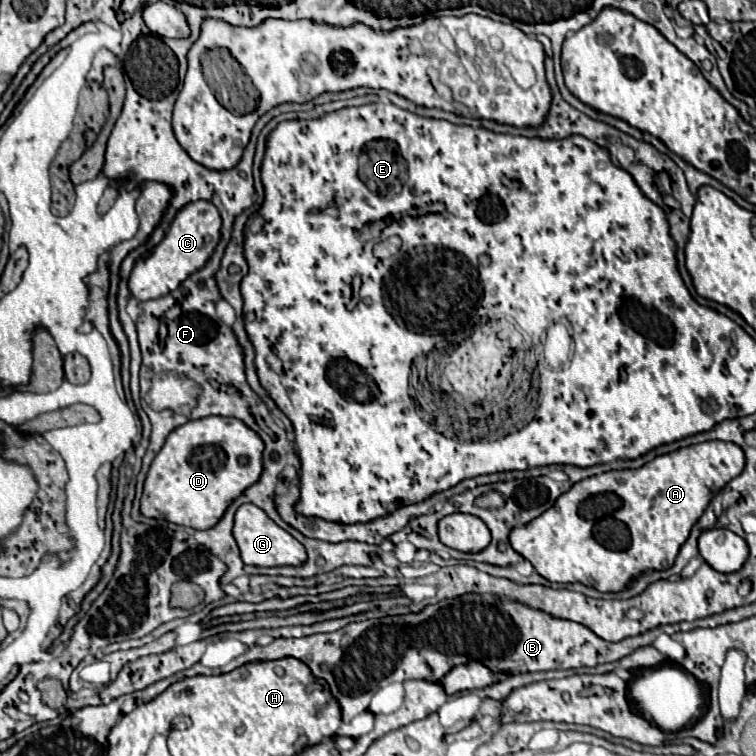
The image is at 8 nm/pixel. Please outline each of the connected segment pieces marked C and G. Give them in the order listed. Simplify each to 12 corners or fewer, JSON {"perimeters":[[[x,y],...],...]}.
{"perimeters":[[[211,201],[177,213],[129,275],[131,297],[175,291],[219,243]],[[243,503],[233,537],[247,565],[301,565],[305,547]]]}

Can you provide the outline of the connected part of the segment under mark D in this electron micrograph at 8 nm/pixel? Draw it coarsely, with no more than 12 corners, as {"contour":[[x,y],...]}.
{"contour":[[233,417],[191,419],[155,455],[141,515],[217,525],[263,471]]}

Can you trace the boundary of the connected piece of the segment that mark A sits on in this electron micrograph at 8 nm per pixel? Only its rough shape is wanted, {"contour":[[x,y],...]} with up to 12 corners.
{"contour":[[727,441],[573,483],[509,541],[553,583],[669,569]]}

